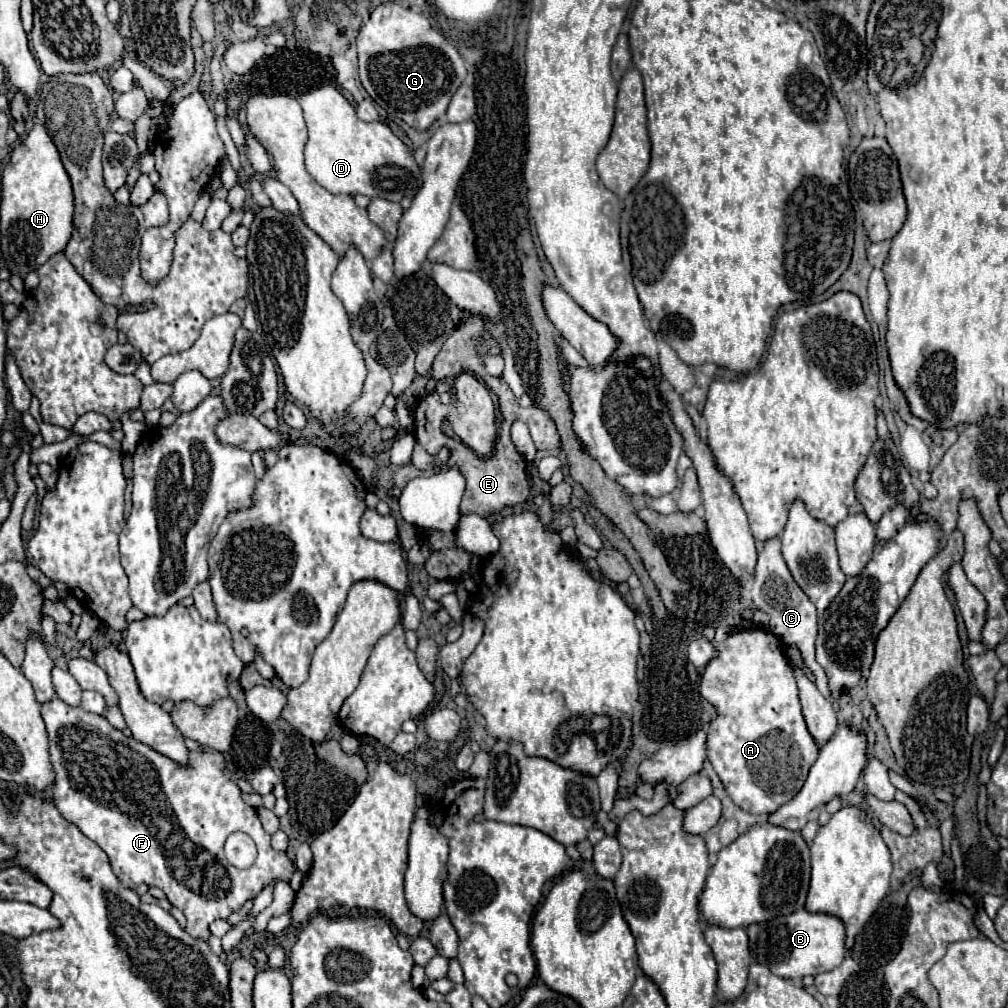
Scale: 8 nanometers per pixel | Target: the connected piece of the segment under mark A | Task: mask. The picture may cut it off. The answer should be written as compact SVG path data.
M763 628L733 630L727 640L717 644L717 656L705 666L699 690L701 696L717 708L717 718L707 726L707 758L727 794L749 814L773 814L801 790L819 756L819 746L815 738L811 738L801 714L797 684L781 640Z

